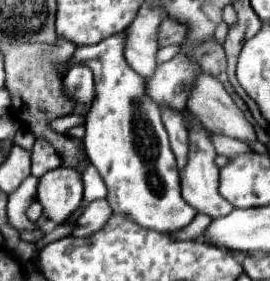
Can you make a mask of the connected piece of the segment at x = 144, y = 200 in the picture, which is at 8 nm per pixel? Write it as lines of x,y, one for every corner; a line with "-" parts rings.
124,33
112,35
104,41
100,41
98,45
76,47
72,61
68,61
64,65
60,75
64,75
74,63
84,63
94,71
96,99
94,99
94,105
90,109
90,117
88,117
88,125
86,125
86,137
82,139
82,143
84,143
84,149
90,157
92,165
98,169
98,173
102,175
102,179
108,187
108,203
110,203
112,211
128,215
130,219
134,219
138,225
142,225
146,229
154,229
154,231
162,231
162,233
164,231
166,233
180,231
194,219
197,212
190,205
186,205
186,201
180,195
180,179
178,179
176,159
174,159
174,153
170,149
168,133
162,125
160,111
146,97
144,79
126,65
122,51
124,51

